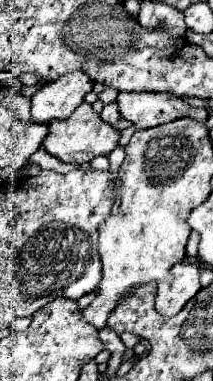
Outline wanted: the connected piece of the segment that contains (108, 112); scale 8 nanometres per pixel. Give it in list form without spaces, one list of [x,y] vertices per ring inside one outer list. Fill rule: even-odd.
[[[110,103],[110,105],[106,105],[106,107],[102,109],[100,117],[102,117],[106,123],[110,123],[110,125],[118,127],[120,131],[132,125],[132,123],[128,123],[126,119],[122,119],[122,117],[120,117],[120,113],[118,113],[118,105],[116,105],[116,103]]]

